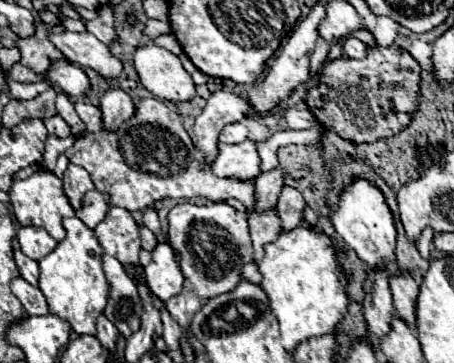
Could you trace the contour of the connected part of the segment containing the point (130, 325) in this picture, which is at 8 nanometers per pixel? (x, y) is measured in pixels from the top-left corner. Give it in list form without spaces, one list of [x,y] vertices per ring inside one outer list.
[[[104,253],[100,261],[106,281],[110,285],[110,297],[104,313],[124,337],[130,337],[140,329],[140,319],[144,313],[142,299],[138,295],[134,281],[126,275],[122,263],[116,257]]]

